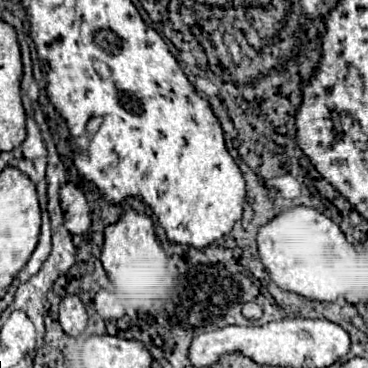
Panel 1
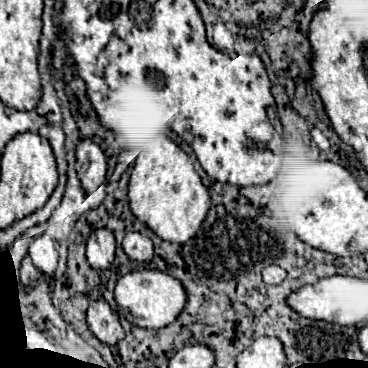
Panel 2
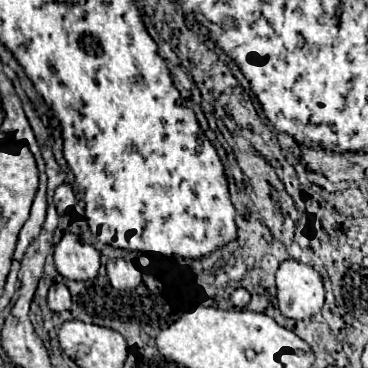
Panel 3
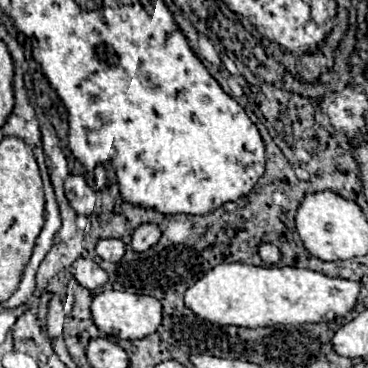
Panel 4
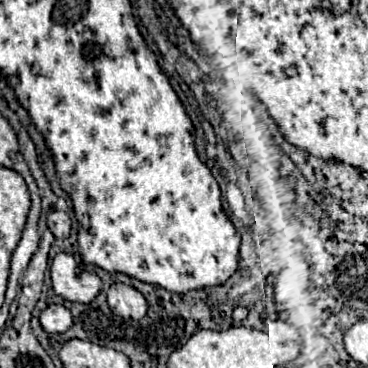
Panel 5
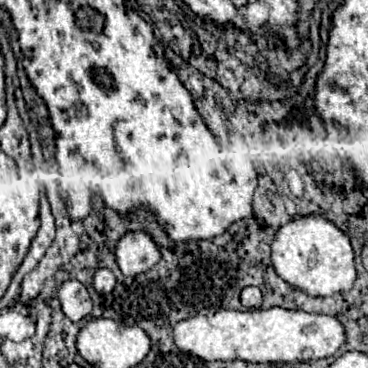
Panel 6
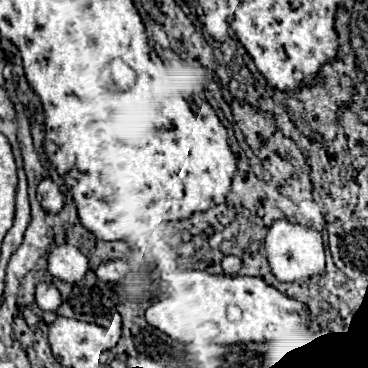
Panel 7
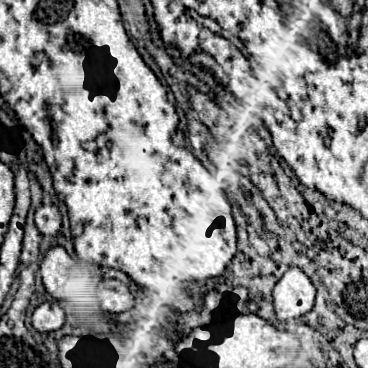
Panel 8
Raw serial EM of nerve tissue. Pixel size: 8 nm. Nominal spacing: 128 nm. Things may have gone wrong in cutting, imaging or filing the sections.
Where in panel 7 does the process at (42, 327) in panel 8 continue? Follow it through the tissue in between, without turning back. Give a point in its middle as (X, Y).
(47, 296)

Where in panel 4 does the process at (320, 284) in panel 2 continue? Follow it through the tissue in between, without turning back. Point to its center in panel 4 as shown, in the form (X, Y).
(230, 295)

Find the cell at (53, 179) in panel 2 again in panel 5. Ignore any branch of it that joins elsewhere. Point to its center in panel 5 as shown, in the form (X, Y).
(0, 206)

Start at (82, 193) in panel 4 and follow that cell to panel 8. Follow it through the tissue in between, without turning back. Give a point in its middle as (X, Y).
(48, 219)

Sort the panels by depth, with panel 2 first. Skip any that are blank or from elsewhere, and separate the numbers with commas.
2, 1, 6, 4, 7, 3, 5, 8

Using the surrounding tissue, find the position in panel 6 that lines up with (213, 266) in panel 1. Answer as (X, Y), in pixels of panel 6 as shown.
(222, 251)

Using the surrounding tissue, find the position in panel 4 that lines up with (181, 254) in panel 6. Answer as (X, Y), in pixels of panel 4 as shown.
(197, 217)

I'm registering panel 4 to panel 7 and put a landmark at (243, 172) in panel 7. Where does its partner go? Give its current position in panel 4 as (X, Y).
(269, 165)

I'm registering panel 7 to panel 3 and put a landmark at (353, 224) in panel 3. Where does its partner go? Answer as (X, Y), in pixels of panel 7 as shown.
(350, 196)

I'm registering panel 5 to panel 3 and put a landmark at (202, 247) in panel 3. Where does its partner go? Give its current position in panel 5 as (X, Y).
(205, 265)

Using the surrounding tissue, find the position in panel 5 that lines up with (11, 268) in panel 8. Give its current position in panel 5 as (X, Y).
(17, 276)

